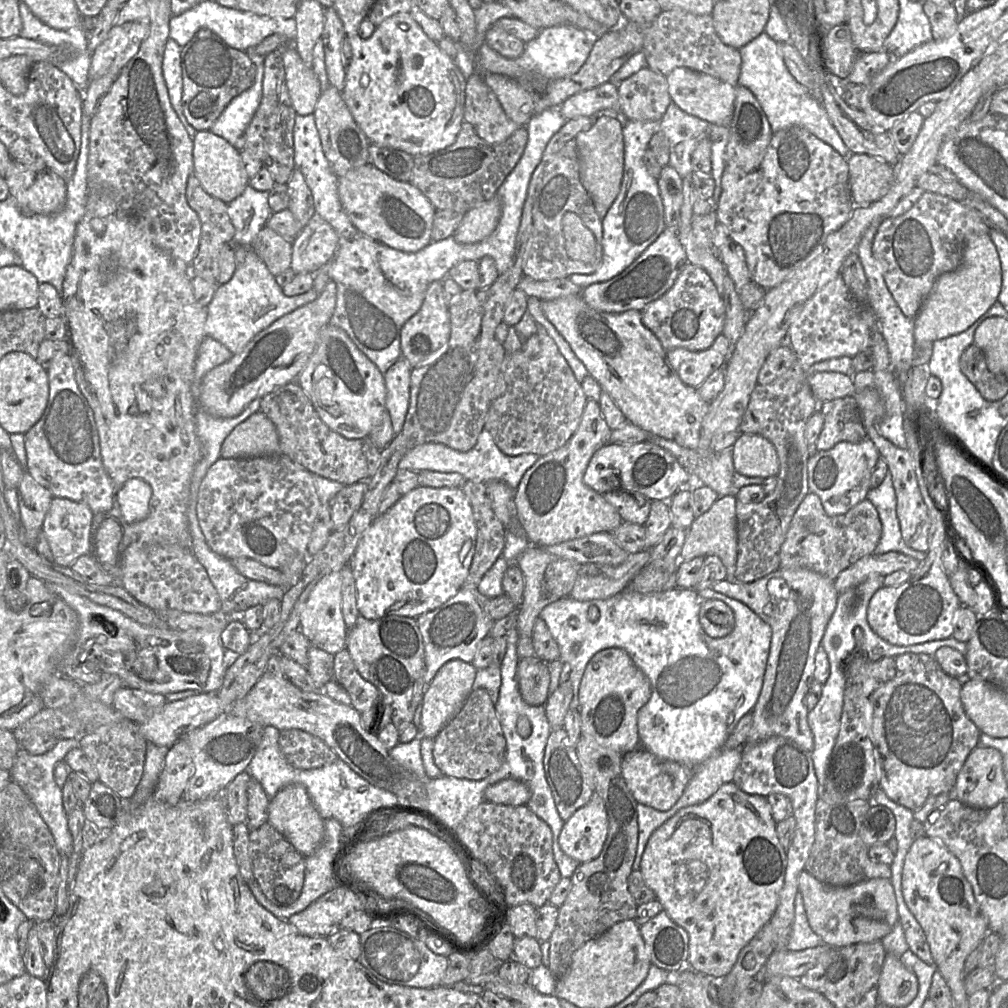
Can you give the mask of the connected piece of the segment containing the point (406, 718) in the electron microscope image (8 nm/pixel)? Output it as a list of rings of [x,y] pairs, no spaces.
[[[359,615],[354,626],[348,630],[346,647],[359,674],[373,684],[380,698],[391,707],[391,722],[402,732],[412,721],[417,706],[422,703],[424,691],[425,662],[424,645],[416,618],[387,615],[369,620]]]

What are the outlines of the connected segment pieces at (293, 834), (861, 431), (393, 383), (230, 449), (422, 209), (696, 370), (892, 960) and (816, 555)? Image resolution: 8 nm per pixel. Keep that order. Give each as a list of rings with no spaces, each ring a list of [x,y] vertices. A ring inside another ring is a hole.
[[[288,784],[281,788],[268,805],[268,823],[281,833],[304,857],[312,855],[324,841],[324,820],[314,806],[306,788]]]
[[[853,397],[837,398],[819,405],[823,427],[815,444],[815,451],[826,451],[837,443],[857,443],[865,439],[866,429]]]
[[[401,357],[384,374],[386,410],[390,415],[394,434],[402,431],[410,403],[412,367]]]
[[[257,411],[238,424],[224,440],[223,458],[248,458],[280,454],[279,437],[274,423]]]
[[[370,162],[339,177],[338,194],[344,211],[360,234],[407,253],[418,252],[432,242],[436,209],[411,182],[397,181]]]
[[[721,333],[708,349],[675,348],[667,351],[667,356],[682,382],[697,389],[713,371],[725,367],[732,350],[733,345]]]
[[[886,954],[878,980],[878,1004],[905,1007],[914,1000],[918,989],[917,976],[898,956]]]
[[[808,492],[799,504],[780,548],[779,568],[803,567],[832,581],[864,556],[873,554],[882,533],[879,514],[866,498],[845,514],[826,514],[819,496]]]

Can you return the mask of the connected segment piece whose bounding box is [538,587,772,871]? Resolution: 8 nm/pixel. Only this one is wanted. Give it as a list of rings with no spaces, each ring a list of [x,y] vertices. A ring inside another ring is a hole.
[[[672,587],[663,591],[649,593],[649,594],[640,594],[635,591],[624,590],[608,599],[605,600],[590,600],[590,601],[578,601],[570,596],[565,596],[560,598],[559,600],[548,604],[545,606],[539,616],[542,620],[545,621],[552,637],[557,642],[560,650],[559,659],[562,663],[570,663],[572,667],[572,688],[573,688],[573,696],[570,704],[571,708],[576,708],[579,710],[579,700],[578,700],[578,691],[581,683],[582,676],[586,669],[586,666],[590,659],[599,651],[602,651],[607,648],[622,648],[624,649],[634,664],[642,671],[642,673],[648,679],[651,686],[651,696],[647,703],[642,706],[637,714],[637,729],[638,735],[640,739],[640,746],[642,746],[645,750],[654,754],[658,758],[675,761],[684,765],[687,765],[693,769],[693,776],[686,786],[682,796],[677,801],[677,803],[667,811],[659,811],[654,808],[648,807],[643,804],[637,805],[637,816],[638,816],[638,844],[635,860],[632,866],[633,871],[640,870],[640,862],[642,859],[642,855],[644,853],[645,847],[656,829],[658,829],[661,825],[663,825],[667,820],[673,817],[679,810],[701,804],[708,800],[723,784],[729,783],[733,781],[734,773],[736,768],[738,767],[741,760],[741,752],[743,750],[743,746],[739,746],[735,749],[724,750],[724,744],[735,729],[739,720],[747,713],[751,712],[753,707],[755,706],[763,684],[765,669],[768,661],[768,655],[770,652],[771,638],[772,638],[772,629],[769,624],[764,622],[755,612],[753,612],[747,605],[744,603],[730,598],[722,593],[714,591],[712,588],[707,588],[696,592],[695,589],[691,588],[678,588]],[[700,599],[701,600],[709,600],[716,599],[724,602],[733,612],[735,618],[735,626],[733,631],[723,638],[712,638],[708,636],[699,621],[699,610],[700,610]],[[595,605],[600,612],[599,618],[595,622],[591,622],[588,618],[588,610],[589,608]]]

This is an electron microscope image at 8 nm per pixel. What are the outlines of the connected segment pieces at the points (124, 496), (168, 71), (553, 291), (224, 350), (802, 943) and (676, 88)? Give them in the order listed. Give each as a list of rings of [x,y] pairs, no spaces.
[[[143,479],[128,480],[116,494],[116,505],[124,520],[134,524],[144,520],[150,509],[151,487]]]
[[[170,38],[167,40],[163,54],[162,70],[171,105],[177,116],[181,117],[180,119],[184,122],[183,125],[193,139],[197,131],[185,117],[181,102],[183,92],[181,49],[182,47],[175,40]]]
[[[527,276],[521,278],[518,287],[528,297],[536,297],[541,301],[555,300],[568,295],[579,294],[583,290],[576,284],[572,284],[568,278],[539,281]]]
[[[206,336],[201,342],[195,363],[194,382],[197,389],[202,378],[213,368],[232,357],[230,350],[218,340]]]
[[[798,891],[794,900],[794,920],[787,943],[787,949],[799,951],[820,946],[821,944],[824,944],[823,941],[809,925],[803,898]]]
[[[686,67],[674,69],[666,78],[672,103],[692,116],[729,127],[735,109],[736,87]]]

